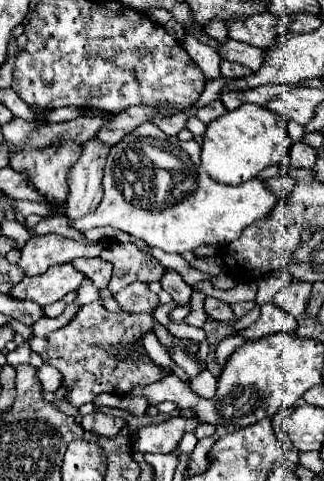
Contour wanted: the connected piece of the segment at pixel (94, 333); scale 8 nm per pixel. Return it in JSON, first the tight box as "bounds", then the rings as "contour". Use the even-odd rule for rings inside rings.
{"bounds":[30,300,168,408],"contour":[[[96,300],[96,302],[92,302],[92,304],[86,304],[86,306],[82,306],[82,308],[80,308],[80,310],[78,310],[78,312],[76,312],[76,316],[74,316],[74,318],[72,318],[72,320],[70,320],[70,322],[68,322],[68,324],[66,324],[66,326],[62,326],[62,328],[60,328],[60,330],[56,330],[56,332],[52,332],[52,334],[50,334],[50,336],[46,336],[46,338],[32,338],[32,340],[30,340],[30,348],[32,348],[32,350],[34,350],[34,352],[38,352],[38,354],[40,354],[40,356],[42,356],[42,360],[44,360],[44,362],[46,362],[46,364],[50,364],[50,366],[54,366],[54,368],[56,368],[56,370],[58,370],[58,372],[60,372],[60,374],[62,374],[62,386],[66,386],[66,388],[68,388],[68,392],[66,392],[66,396],[64,396],[64,400],[66,400],[66,402],[68,402],[68,404],[72,404],[72,406],[74,406],[74,408],[80,408],[80,406],[82,406],[82,404],[88,404],[88,402],[94,402],[94,400],[96,400],[96,398],[98,398],[98,396],[100,396],[100,394],[116,394],[116,396],[124,396],[124,394],[128,394],[128,392],[130,392],[130,390],[132,390],[132,388],[138,388],[138,386],[148,386],[148,384],[154,384],[154,382],[160,382],[160,380],[162,380],[162,378],[166,378],[166,376],[168,376],[168,370],[166,370],[166,368],[162,368],[162,366],[160,366],[160,364],[156,364],[156,362],[154,362],[154,360],[150,360],[150,358],[148,358],[148,356],[144,356],[144,354],[142,354],[142,350],[138,350],[138,346],[136,346],[136,344],[138,344],[138,342],[140,342],[140,344],[142,344],[142,340],[144,340],[144,336],[146,336],[146,334],[148,334],[148,332],[152,332],[152,330],[154,330],[154,324],[156,324],[156,318],[154,318],[154,314],[128,314],[128,312],[108,312],[108,310],[104,310],[104,308],[102,308],[102,304],[100,304],[100,300]],[[126,344],[132,344],[132,346],[136,346],[136,350],[132,350],[132,352],[130,352],[130,354],[128,354],[128,356],[126,356],[126,358],[118,358],[118,356],[116,356],[116,354],[114,354],[114,352],[112,352],[112,348],[114,348],[114,350],[124,350],[124,348],[126,348]]]}

